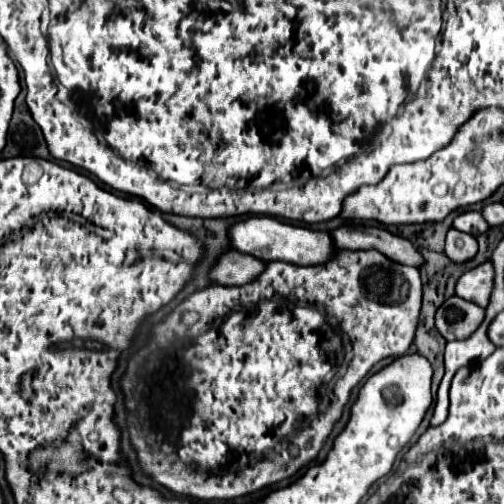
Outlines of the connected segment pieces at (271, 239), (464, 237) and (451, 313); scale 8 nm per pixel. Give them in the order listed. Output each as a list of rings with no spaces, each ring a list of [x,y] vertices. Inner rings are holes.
[[[261,216],[261,218],[247,218],[243,222],[235,222],[229,228],[229,248],[251,254],[263,262],[271,260],[283,260],[283,262],[293,262],[293,264],[305,264],[311,266],[313,262],[325,262],[329,258],[329,250],[333,250],[333,242],[329,242],[327,232],[315,232],[309,228],[293,226],[287,222],[281,222],[277,218]]]
[[[451,228],[447,232],[447,240],[445,240],[445,254],[453,260],[453,262],[465,262],[471,260],[477,254],[477,240],[465,232],[459,232],[455,228]]]
[[[451,296],[439,306],[435,314],[435,326],[445,340],[461,340],[473,334],[473,330],[481,324],[483,316],[485,310],[481,306]]]

